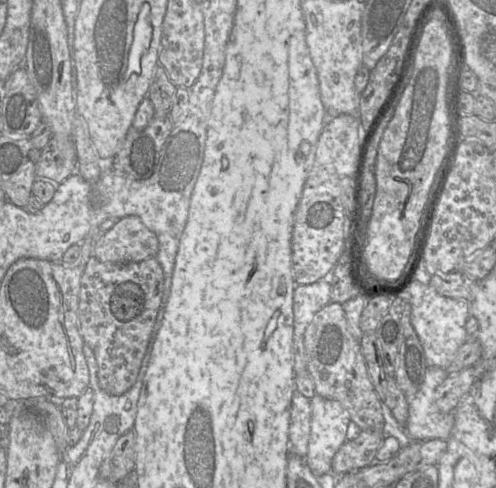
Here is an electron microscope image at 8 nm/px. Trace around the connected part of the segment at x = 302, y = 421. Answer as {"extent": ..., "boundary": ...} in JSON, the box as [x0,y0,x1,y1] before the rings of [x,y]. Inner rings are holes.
{"extent":[289,389,311,459],"boundary":[[[295,389],[292,395],[289,423],[289,451],[291,455],[305,459],[311,432],[311,419],[311,400]]]}

